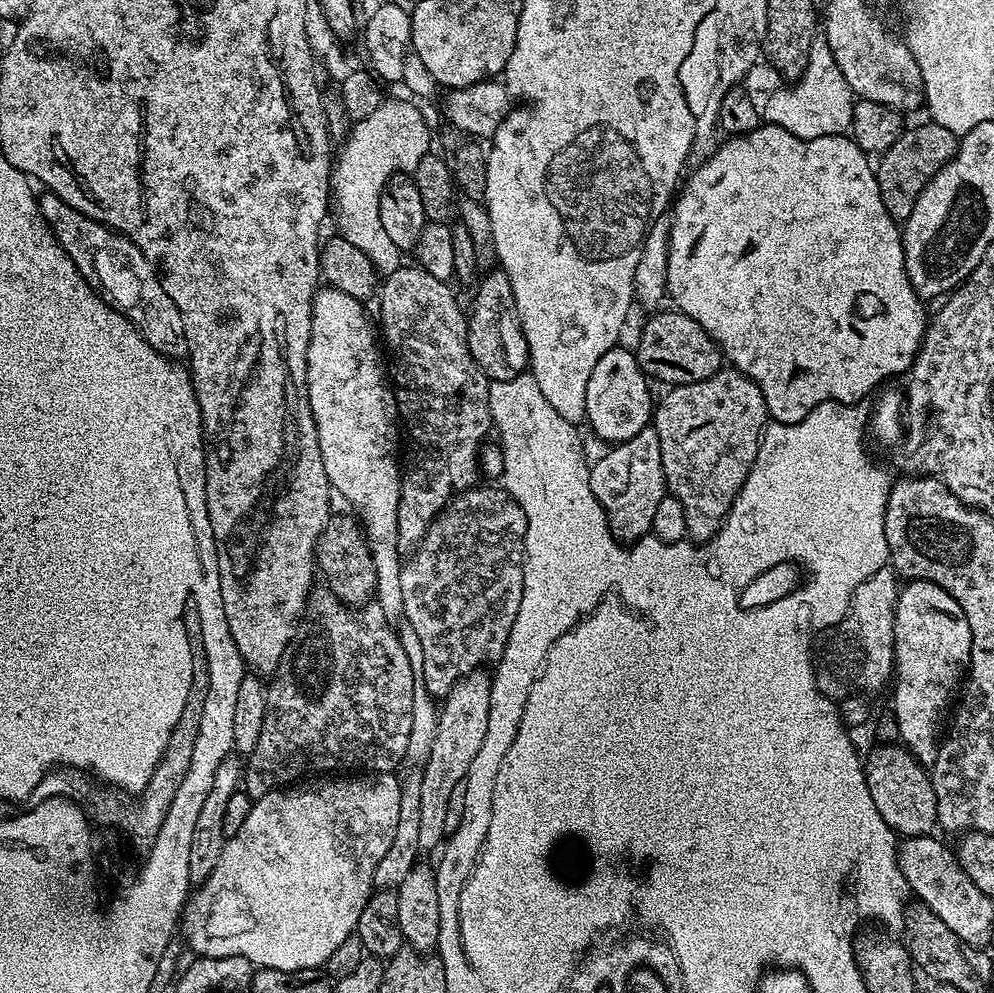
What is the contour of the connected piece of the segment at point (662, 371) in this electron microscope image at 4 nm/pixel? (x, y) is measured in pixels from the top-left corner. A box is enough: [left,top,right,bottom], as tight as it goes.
[634,311,722,386]

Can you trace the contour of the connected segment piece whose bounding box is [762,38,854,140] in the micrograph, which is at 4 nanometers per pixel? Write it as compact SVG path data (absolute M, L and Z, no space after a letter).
M818 38L810 46L810 62L806 70L791 86L774 93L770 102L767 103L763 119L774 126L782 126L803 140L813 140L823 136L843 136L852 126L852 105L854 97L846 78L842 78L842 70L838 70L838 62L834 62L834 54L830 54L830 46Z

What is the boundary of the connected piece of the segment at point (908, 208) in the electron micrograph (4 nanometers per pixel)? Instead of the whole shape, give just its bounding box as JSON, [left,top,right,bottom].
[875,120,959,222]

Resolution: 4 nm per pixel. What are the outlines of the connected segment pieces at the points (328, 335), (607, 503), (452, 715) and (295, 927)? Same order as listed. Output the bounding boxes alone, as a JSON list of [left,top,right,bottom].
[[304,286,404,622],[590,427,666,542],[418,672,491,851],[182,772,402,973]]

